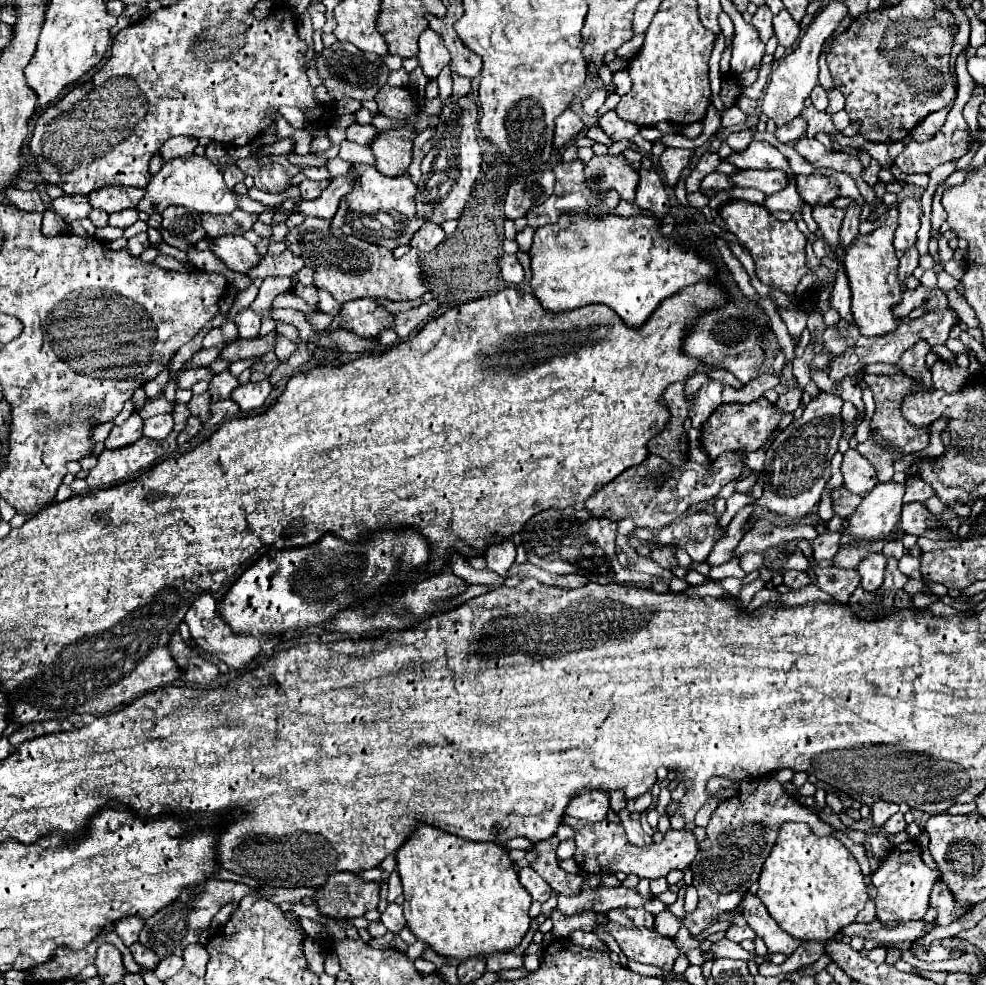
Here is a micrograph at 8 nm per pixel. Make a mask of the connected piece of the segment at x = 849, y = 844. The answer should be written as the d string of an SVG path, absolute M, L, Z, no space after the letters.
M834 830L831 836L839 839L851 851L851 853L855 855L864 878L870 878L872 875L872 870L869 863L869 856L868 853L866 853L865 847L863 845L855 844L851 839L848 838L846 833L839 830Z

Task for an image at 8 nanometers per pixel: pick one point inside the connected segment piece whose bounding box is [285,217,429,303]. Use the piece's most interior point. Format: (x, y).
(349, 268)

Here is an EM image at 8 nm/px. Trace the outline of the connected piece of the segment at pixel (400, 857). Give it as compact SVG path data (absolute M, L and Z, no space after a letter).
M417 823L417 831L399 847L395 853L397 873L403 885L403 911L407 927L413 935L425 941L439 955L451 957L461 963L473 955L489 955L493 951L511 951L523 939L529 929L531 917L527 915L531 905L531 895L521 887L513 861L509 859L503 845L477 843L449 835L431 825Z

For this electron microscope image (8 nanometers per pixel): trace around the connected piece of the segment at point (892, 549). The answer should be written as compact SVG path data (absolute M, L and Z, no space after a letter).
M891 541L884 546L882 553L899 561L904 556L904 545L902 541Z

